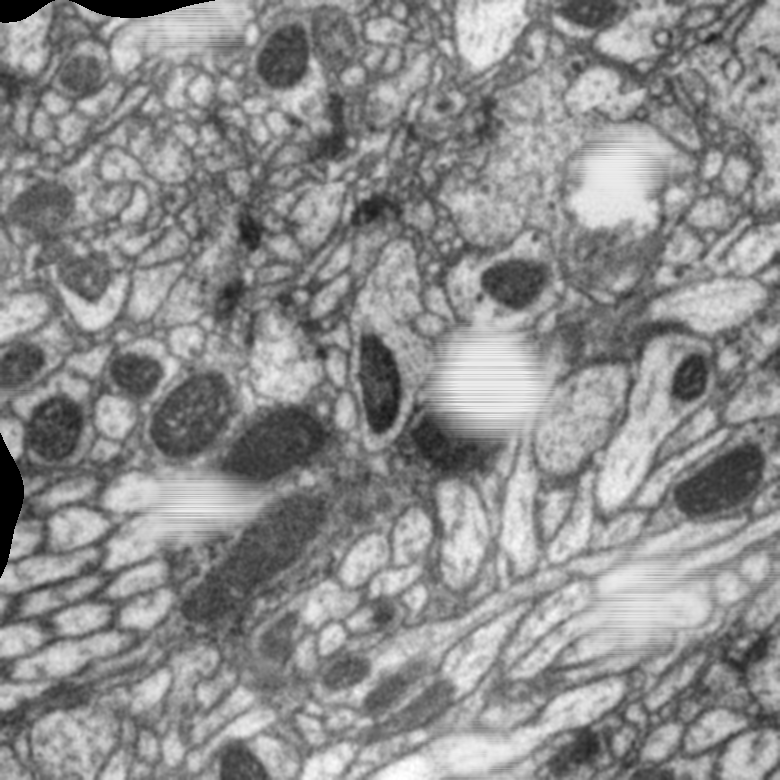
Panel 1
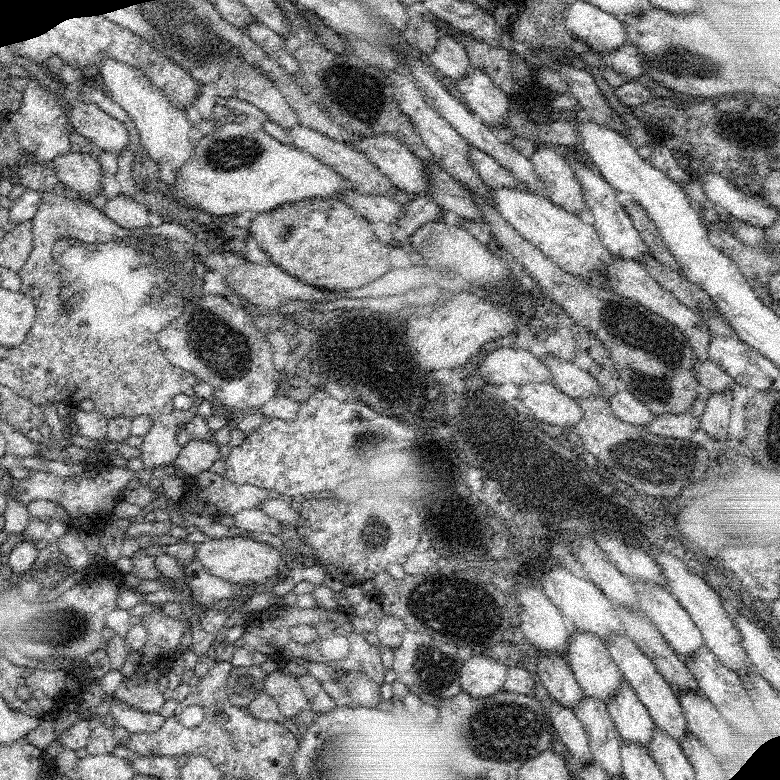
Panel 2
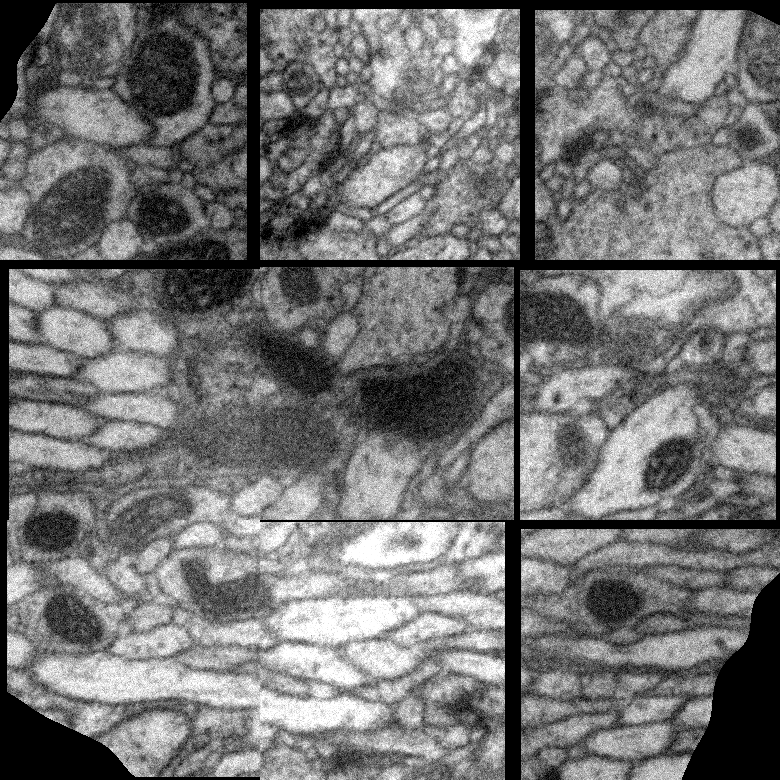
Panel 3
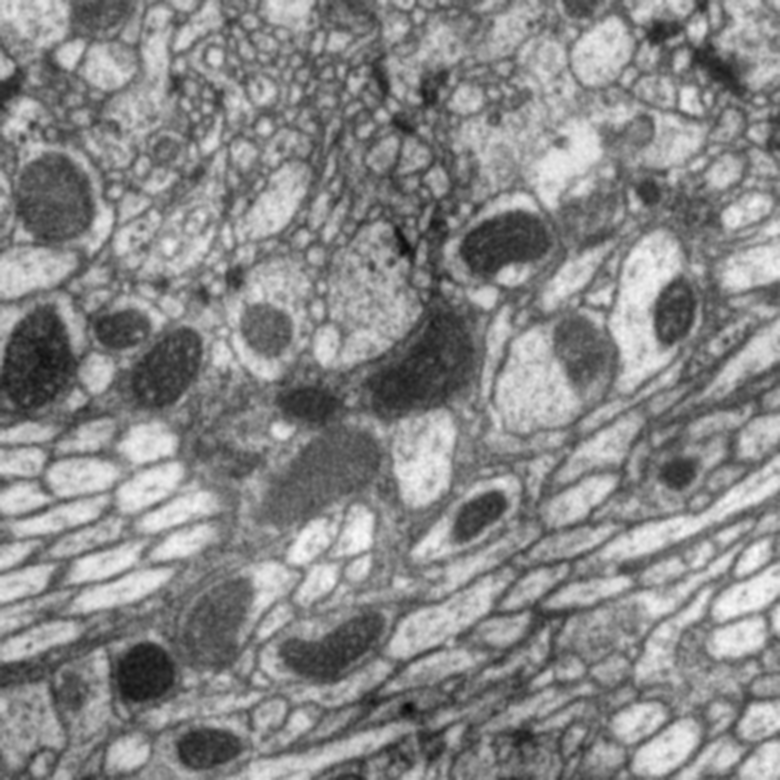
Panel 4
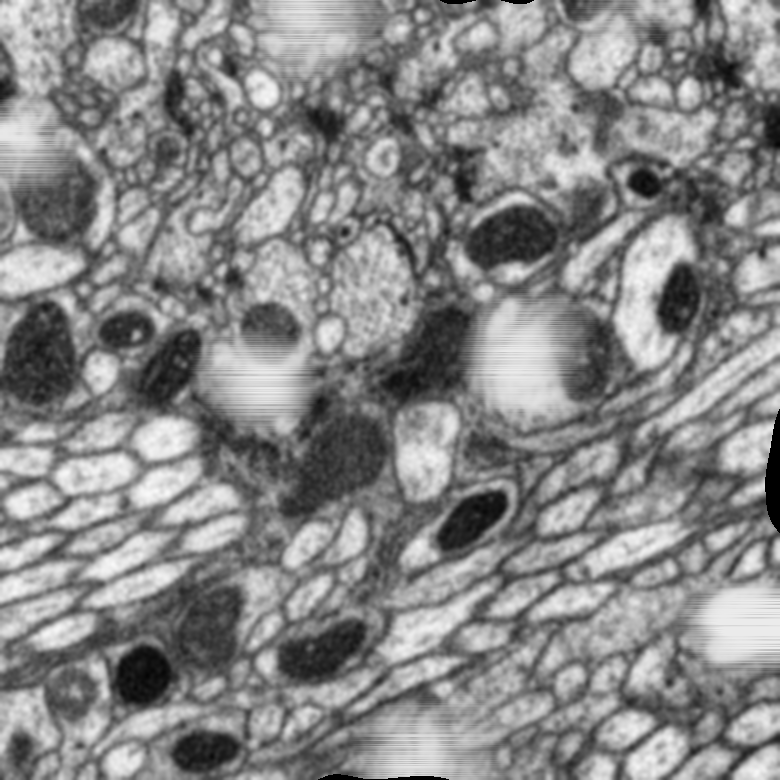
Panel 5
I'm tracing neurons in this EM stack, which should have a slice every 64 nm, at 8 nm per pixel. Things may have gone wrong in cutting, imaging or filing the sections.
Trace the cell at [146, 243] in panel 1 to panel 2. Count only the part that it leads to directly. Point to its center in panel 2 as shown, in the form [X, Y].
[286, 690]

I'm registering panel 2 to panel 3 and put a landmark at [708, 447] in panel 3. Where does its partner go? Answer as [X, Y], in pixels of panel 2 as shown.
[182, 139]

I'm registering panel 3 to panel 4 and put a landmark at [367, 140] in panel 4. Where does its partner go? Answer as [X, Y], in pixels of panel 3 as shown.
[482, 166]

